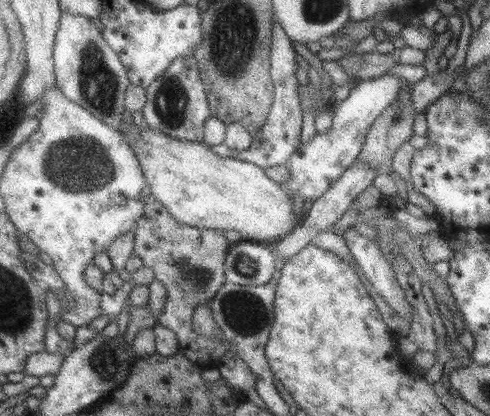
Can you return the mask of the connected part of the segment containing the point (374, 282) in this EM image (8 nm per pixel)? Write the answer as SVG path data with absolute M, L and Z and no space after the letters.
M347 228L342 237L349 254L353 256L355 264L361 268L373 290L387 302L387 306L392 308L399 318L409 322L413 307L405 301L405 293L395 280L395 271L383 258L379 248L373 244L373 240L358 235L353 228Z

